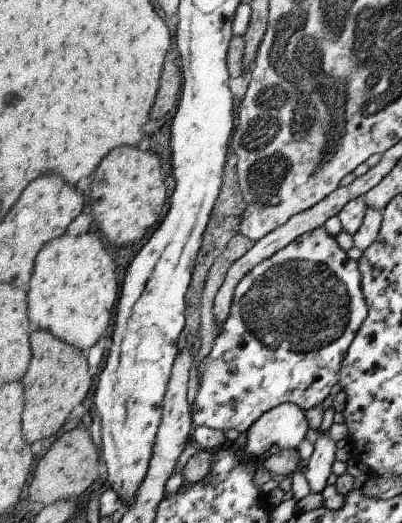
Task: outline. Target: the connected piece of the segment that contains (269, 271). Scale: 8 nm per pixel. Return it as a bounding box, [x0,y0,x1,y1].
[191,226,370,433]

